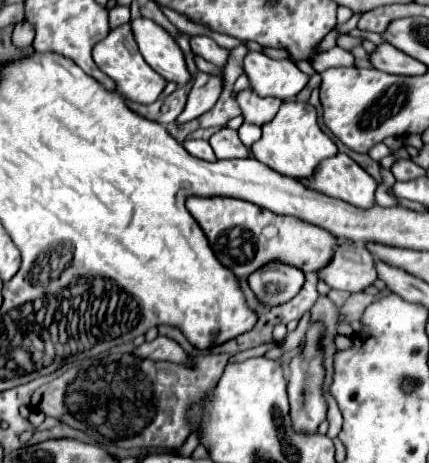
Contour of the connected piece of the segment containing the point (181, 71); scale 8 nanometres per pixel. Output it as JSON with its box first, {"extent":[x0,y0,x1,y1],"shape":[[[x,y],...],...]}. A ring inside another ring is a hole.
{"extent":[130,17,192,85],"shape":[[[138,17],[130,21],[130,25],[144,61],[156,73],[176,85],[186,85],[192,79],[182,49],[176,45],[172,35],[164,31],[164,27],[146,17]]]}

